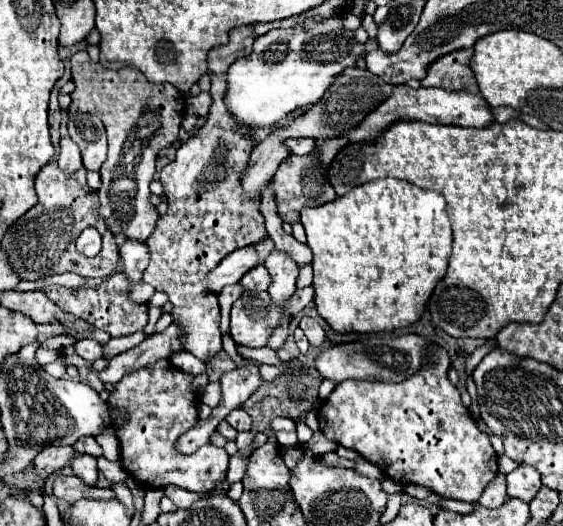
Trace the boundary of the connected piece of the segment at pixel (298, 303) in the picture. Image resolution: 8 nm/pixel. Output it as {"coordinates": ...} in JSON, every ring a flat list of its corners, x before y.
{"coordinates":[[308,286,308,288,297,289,294,294,292,294,292,298,290,298,290,302,286,304,286,314,290,314,290,320,294,318,294,316,298,316,306,306,308,306,308,302,313,301,314,298,314,288,313,286]]}

